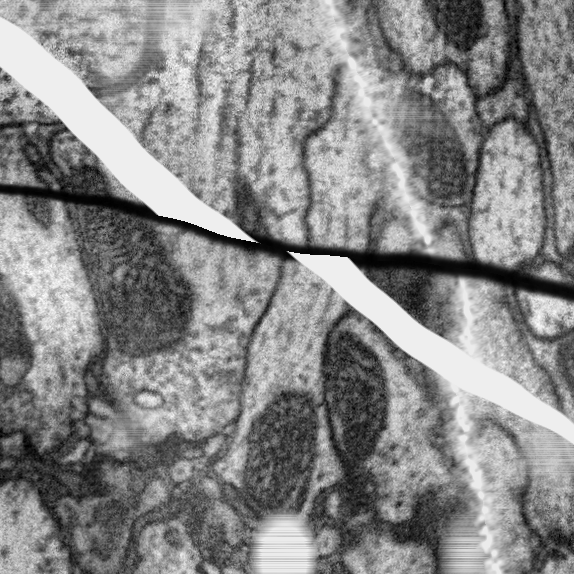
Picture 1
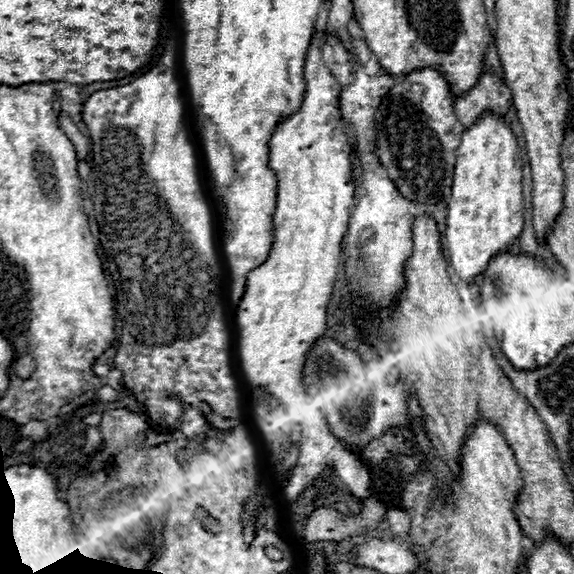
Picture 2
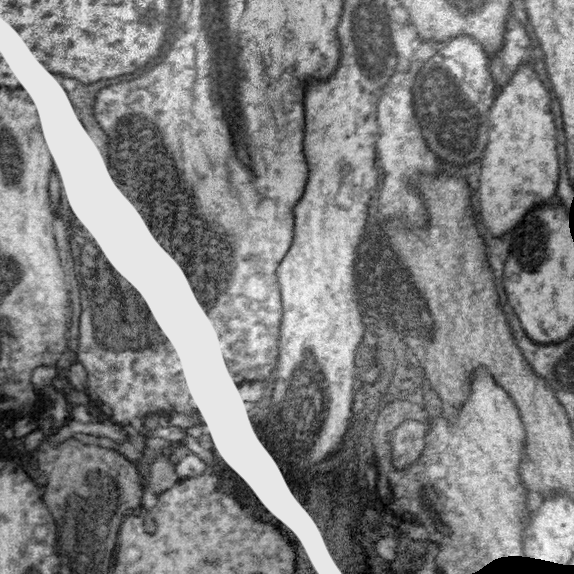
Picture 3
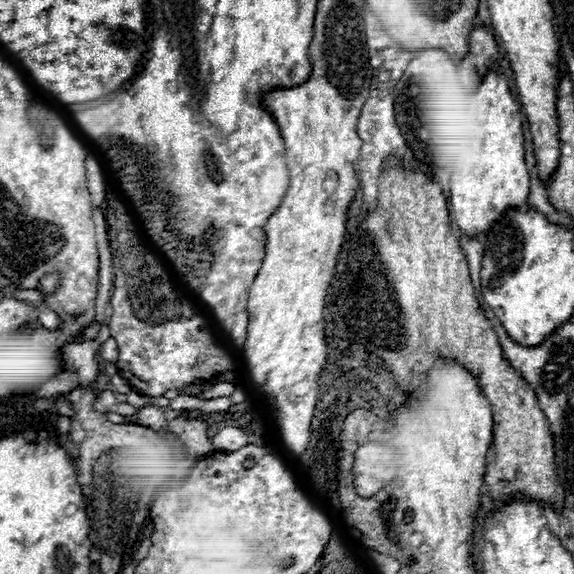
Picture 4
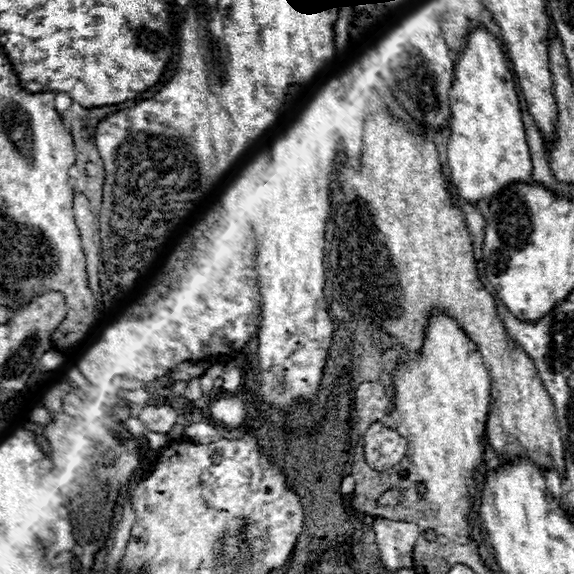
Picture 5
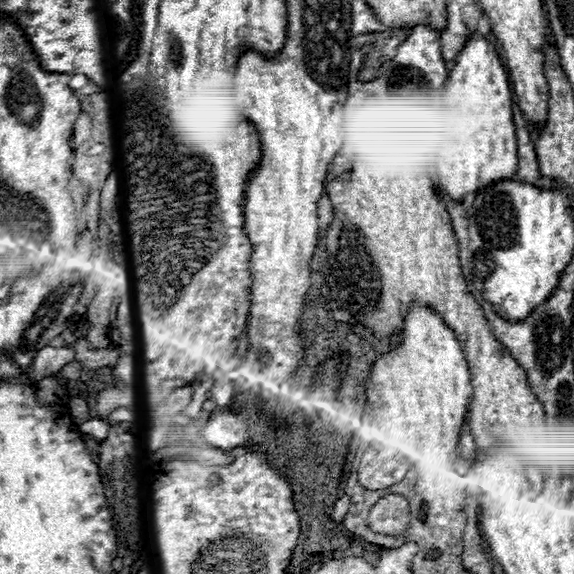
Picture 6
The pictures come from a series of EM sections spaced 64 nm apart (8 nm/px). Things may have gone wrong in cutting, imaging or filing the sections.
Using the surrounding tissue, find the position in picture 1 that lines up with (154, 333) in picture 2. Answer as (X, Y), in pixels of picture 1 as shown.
(134, 337)

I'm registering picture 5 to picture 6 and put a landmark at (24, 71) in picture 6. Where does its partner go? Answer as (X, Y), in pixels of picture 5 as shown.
(10, 88)

